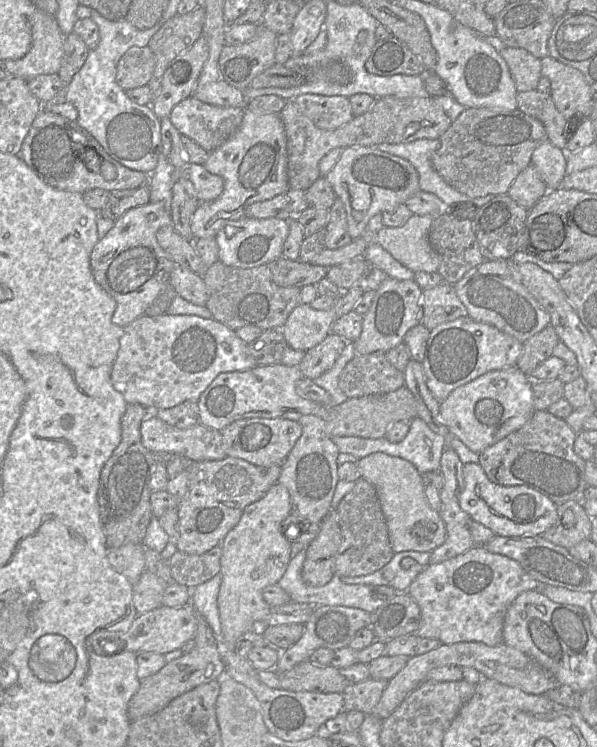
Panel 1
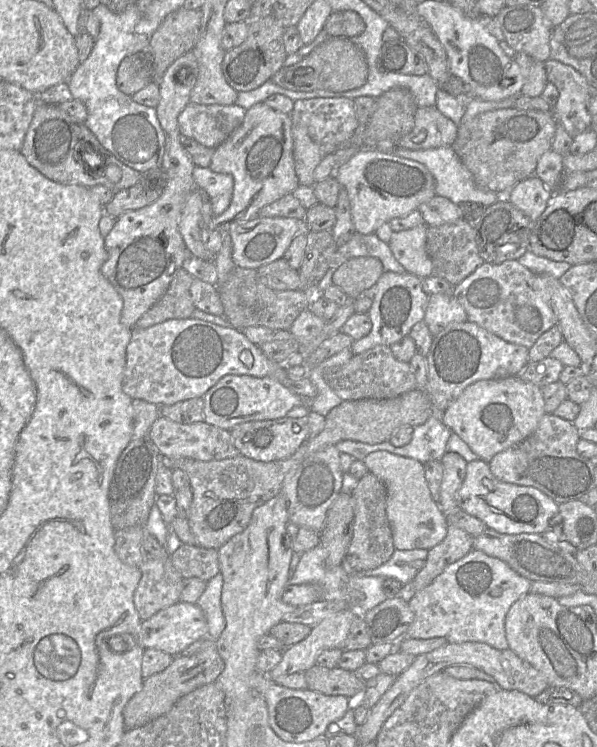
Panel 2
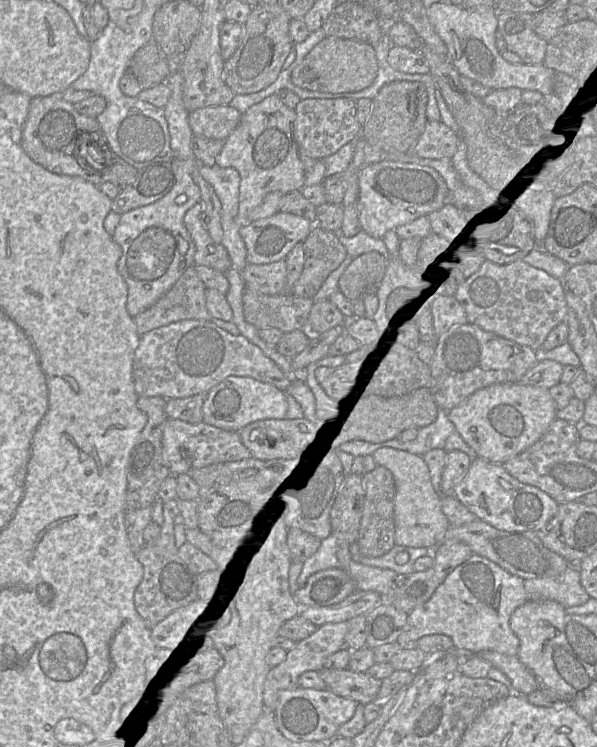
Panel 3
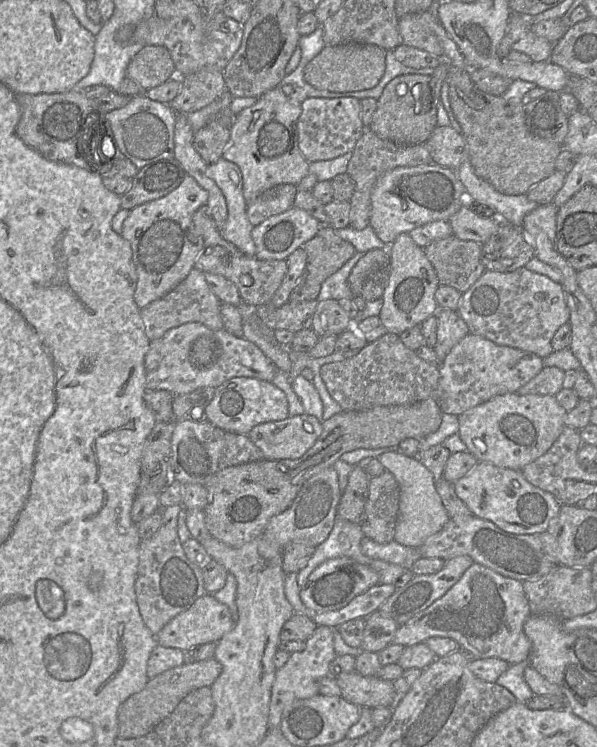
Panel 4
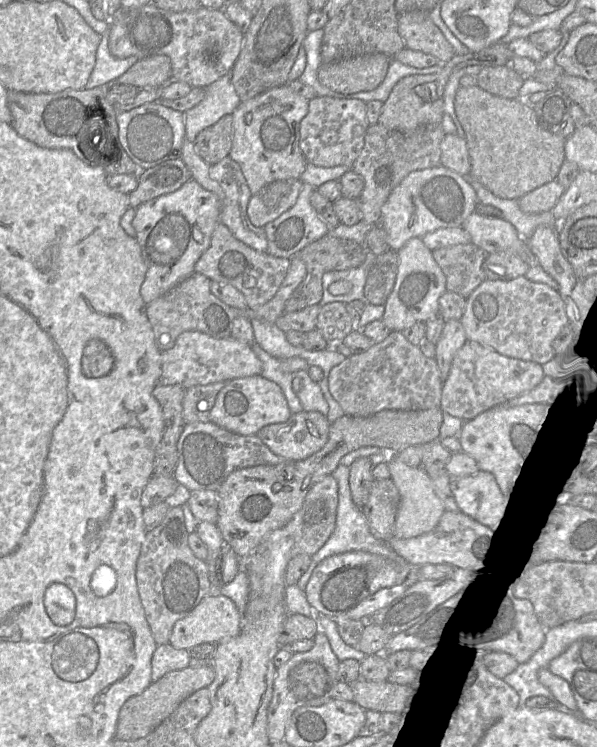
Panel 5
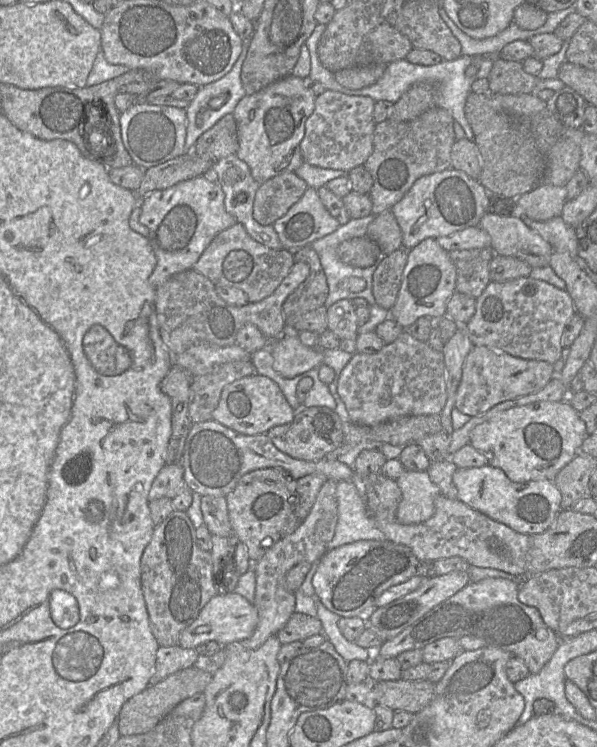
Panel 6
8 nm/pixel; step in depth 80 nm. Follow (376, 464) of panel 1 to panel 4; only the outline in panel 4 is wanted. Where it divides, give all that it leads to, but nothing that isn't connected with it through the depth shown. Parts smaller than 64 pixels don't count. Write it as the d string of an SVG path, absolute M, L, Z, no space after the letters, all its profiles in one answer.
M387 452L378 461L396 479L399 490L399 510L394 540L401 545L419 548L431 535L439 532L450 519L435 489L432 473L419 458L407 457L399 452Z

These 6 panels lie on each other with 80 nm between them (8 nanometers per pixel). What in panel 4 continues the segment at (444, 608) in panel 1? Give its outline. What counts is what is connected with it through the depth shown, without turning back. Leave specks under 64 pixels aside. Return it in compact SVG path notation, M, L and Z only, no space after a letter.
M473 563L442 597L399 626L392 643L407 647L432 637L446 637L455 640L471 659L494 657L518 664L528 660L531 651L523 628L530 615L521 581Z

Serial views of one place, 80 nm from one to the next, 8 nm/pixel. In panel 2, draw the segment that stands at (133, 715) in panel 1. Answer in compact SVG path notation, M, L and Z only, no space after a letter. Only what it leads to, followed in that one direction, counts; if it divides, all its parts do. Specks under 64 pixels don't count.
M208 636L202 640L201 648L196 654L173 656L173 661L166 669L144 679L141 690L123 708L125 731L151 722L167 713L182 696L217 680L225 669L225 663L218 653L216 642Z

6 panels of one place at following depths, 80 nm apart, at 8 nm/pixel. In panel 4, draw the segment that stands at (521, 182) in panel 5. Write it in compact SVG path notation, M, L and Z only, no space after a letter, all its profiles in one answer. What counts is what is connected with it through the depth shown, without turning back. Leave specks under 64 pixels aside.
M449 67L446 77L452 111L461 129L467 146L467 156L475 173L503 194L526 194L531 187L548 177L556 169L555 161L563 144L537 137L526 126L524 101L507 100L480 90L470 80L467 68Z

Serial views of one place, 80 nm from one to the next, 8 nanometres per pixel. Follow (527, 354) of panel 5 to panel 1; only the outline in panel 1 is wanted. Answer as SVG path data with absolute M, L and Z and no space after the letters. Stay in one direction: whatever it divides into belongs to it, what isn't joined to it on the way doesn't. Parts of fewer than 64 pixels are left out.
M508 259L484 261L453 286L471 319L494 326L521 343L550 325L550 315L522 284L513 279Z

